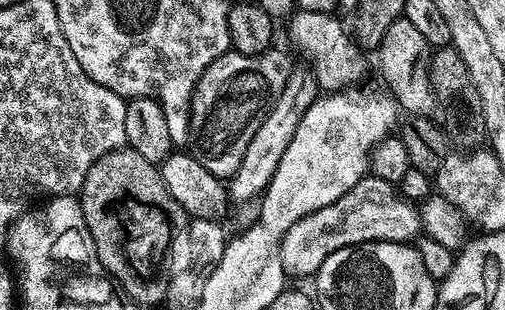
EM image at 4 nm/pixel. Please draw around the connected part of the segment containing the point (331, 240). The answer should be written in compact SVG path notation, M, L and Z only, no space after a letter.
M368 175L362 177L352 189L345 191L337 203L329 203L329 207L321 207L321 211L313 211L289 227L281 243L281 267L288 278L311 279L318 273L321 263L333 255L333 251L366 241L411 243L420 236L422 228L420 210L392 182Z

